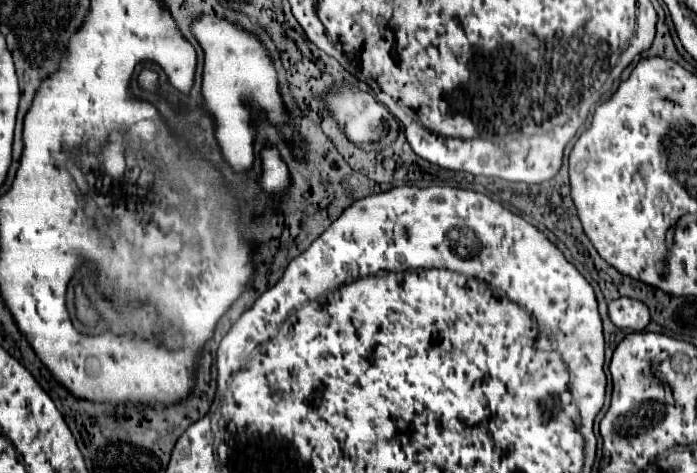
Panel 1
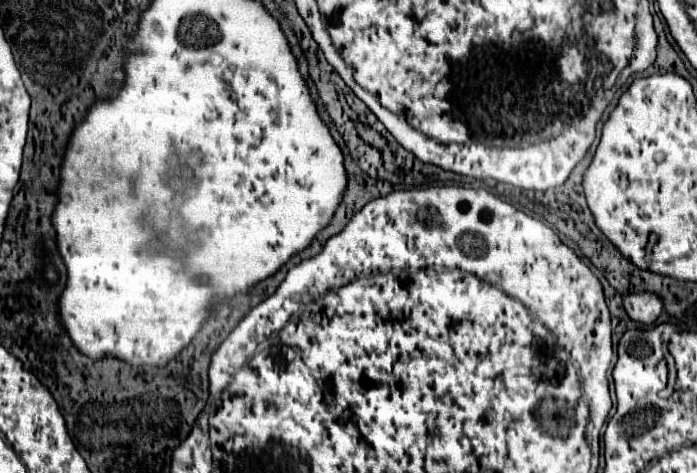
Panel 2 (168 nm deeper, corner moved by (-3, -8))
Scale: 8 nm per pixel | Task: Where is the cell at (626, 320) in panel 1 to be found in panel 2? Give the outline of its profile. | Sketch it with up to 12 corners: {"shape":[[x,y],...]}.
{"shape":[[654,292],[624,298],[632,320],[650,326],[660,316],[662,298]]}

